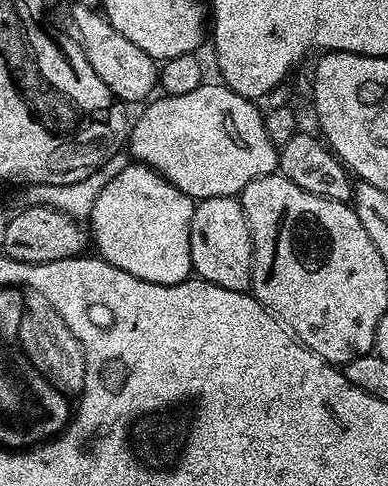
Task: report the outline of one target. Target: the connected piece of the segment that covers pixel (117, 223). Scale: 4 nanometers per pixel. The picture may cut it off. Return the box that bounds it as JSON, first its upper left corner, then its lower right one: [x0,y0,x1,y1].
[89,163,196,285]

